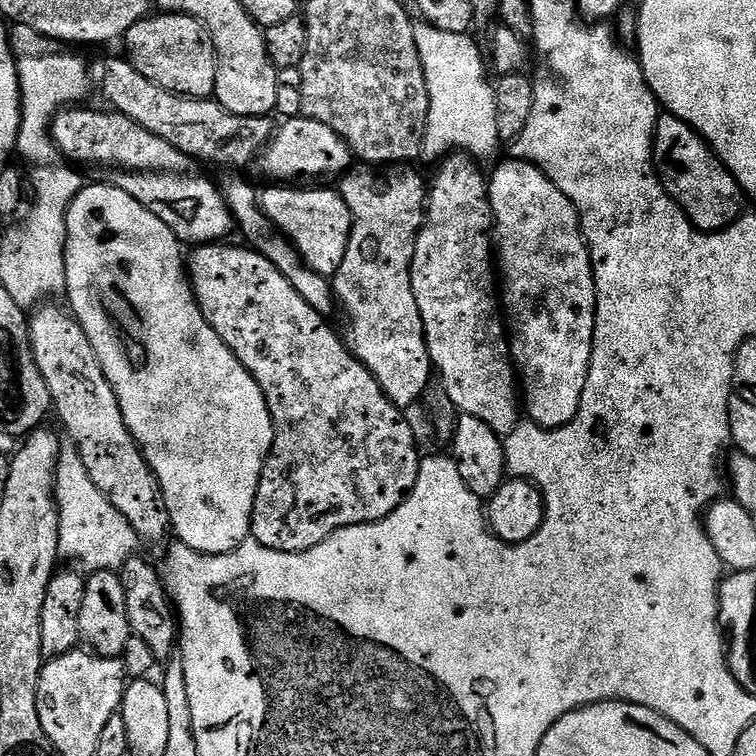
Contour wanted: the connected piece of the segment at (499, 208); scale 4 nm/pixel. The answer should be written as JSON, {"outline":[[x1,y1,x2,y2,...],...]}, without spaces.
{"outline":[[505,160,505,164,497,163,491,169,488,197,494,221,498,276,506,297,506,328,510,333,512,363,522,389,522,408,527,419,540,428,566,428,578,414,582,390,586,390,590,370,596,329,596,287,592,259,580,230,580,216,570,198,566,198,566,194,562,194,562,190,558,190,558,186,554,186,554,182,550,182,550,178,546,178,546,174,542,174,542,170,533,164,525,160]]}

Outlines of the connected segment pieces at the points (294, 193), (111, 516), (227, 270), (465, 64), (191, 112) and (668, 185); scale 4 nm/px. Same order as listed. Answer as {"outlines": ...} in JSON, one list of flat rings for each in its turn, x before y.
{"outlines":[[[268,186,259,193,260,208,285,239,299,252,305,264,318,274,335,276,342,258,346,258,346,246,352,233,350,206,328,186]],[[65,447,60,453,54,495,56,507,60,509,58,546,63,559,80,560,79,567,93,573,119,570,130,557,137,555,139,548,136,547,141,547,142,541,134,526,130,526,130,522,126,522,126,518,122,518,115,506,100,493,98,486,94,486,75,447]],[[213,242,193,247,186,260,186,271,192,282,192,293,196,295,196,301,206,322,210,322,214,334,218,334,218,338,222,338,222,342,226,342,226,346,230,346,234,358,238,358,238,362,242,362,242,366,246,366,246,370,254,378,254,382,258,382,258,386,266,398,266,406,270,410,270,418,274,426,274,442,260,475,258,494,254,498,250,536,251,539,257,540,259,544,270,550,305,552,318,546,326,538,330,538,330,534,334,534,340,528,374,524,389,516,394,510,398,510,398,506,403,500,408,499,408,495,412,493,418,482,422,452,416,449,418,437,412,433,412,427,406,419,405,413,397,408,394,402,390,402,390,398,382,390,382,386,378,386,374,374,370,374,368,367,348,349,341,333,339,336,328,325,329,321,321,316,318,310,314,310,309,302,306,302,301,294,294,290,290,282,260,252,253,251,248,246,235,248,234,245,228,243]],[[416,24,414,42,418,42,418,58,422,58,422,70,426,74,426,90,430,98,422,153,425,161,436,162,459,150,467,152,481,165,488,166,497,159,495,156,502,147,498,134,496,90,493,81,488,81,485,53,484,56,480,53,479,46,472,38,466,32,450,34,432,24]],[[104,56,101,60,92,60,90,64,90,75,92,83,102,95,108,99,107,107,120,112,126,118,130,118,138,126,150,130,158,138,170,142,184,156,191,156,193,161,209,160,212,164,221,164,224,170,244,170,244,167,251,165,256,157,263,152,264,147,269,144,274,135,273,117,267,116,239,116,230,114,226,106,222,106,215,100,196,100,193,96,179,96,154,82,150,78,142,78,138,70,132,65,131,60,116,56]],[[662,114,658,118,652,158,664,189,676,199,681,210,688,215,688,221,701,232,720,232,745,215,746,197,739,182,704,138,678,117]]]}

